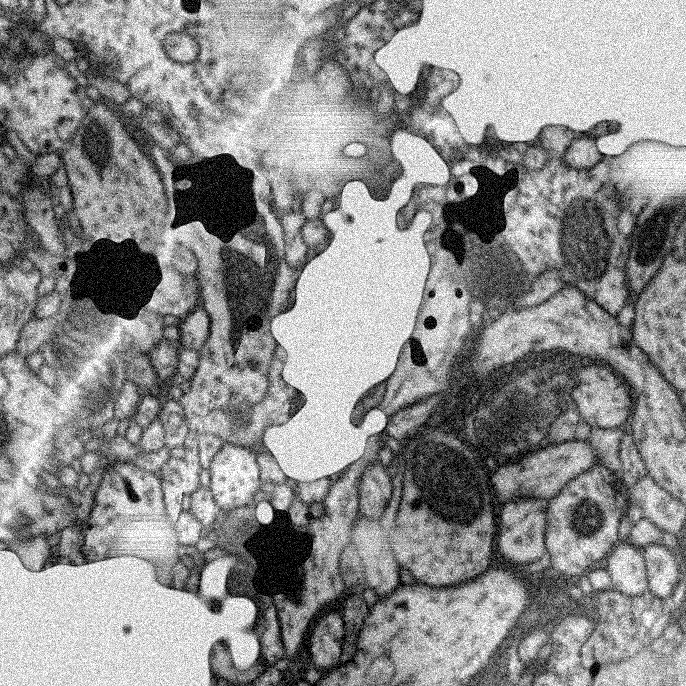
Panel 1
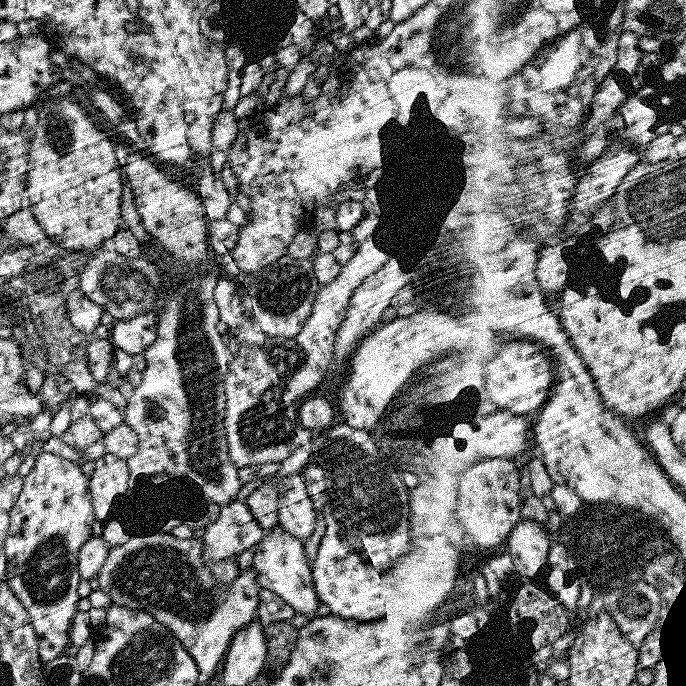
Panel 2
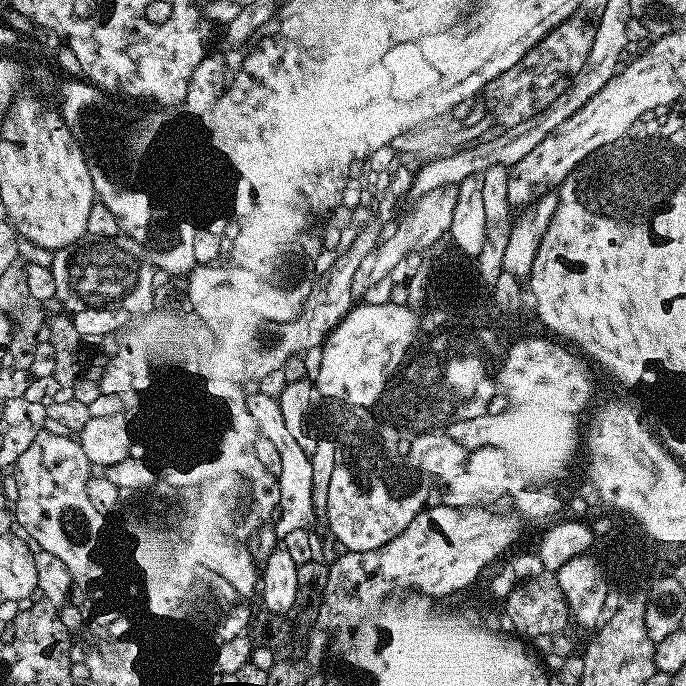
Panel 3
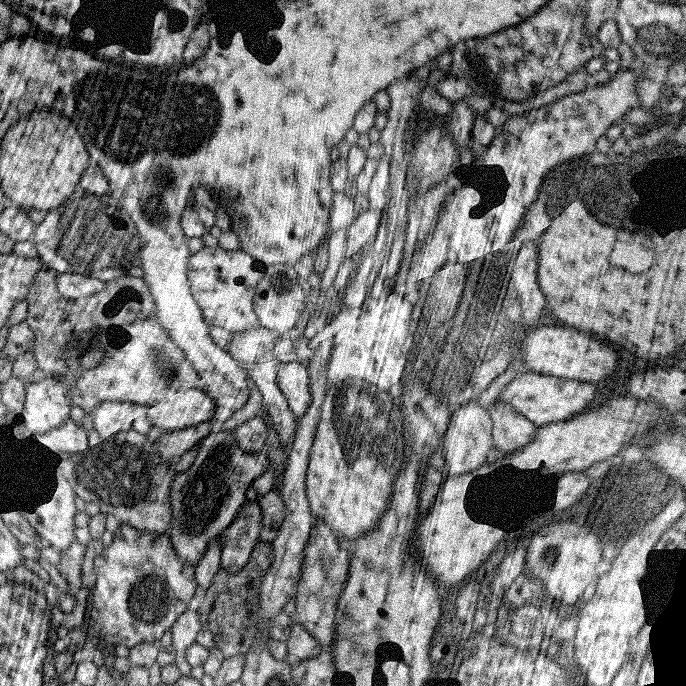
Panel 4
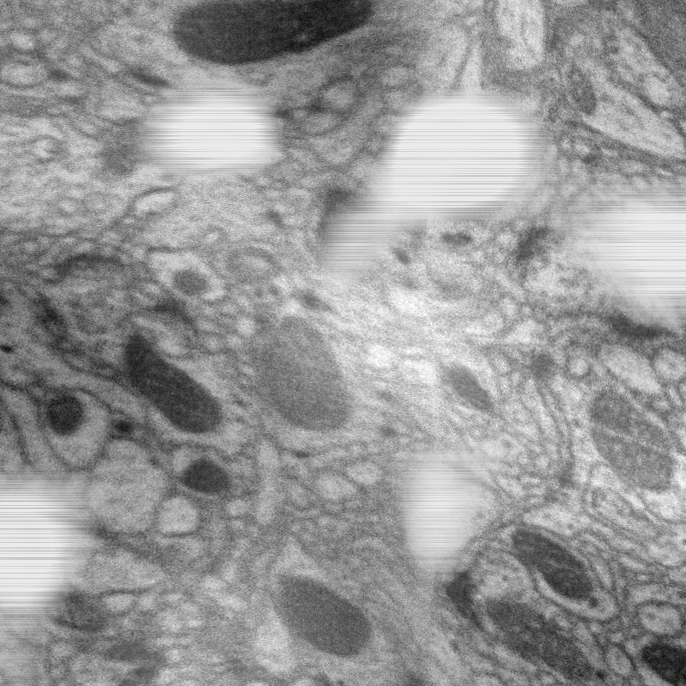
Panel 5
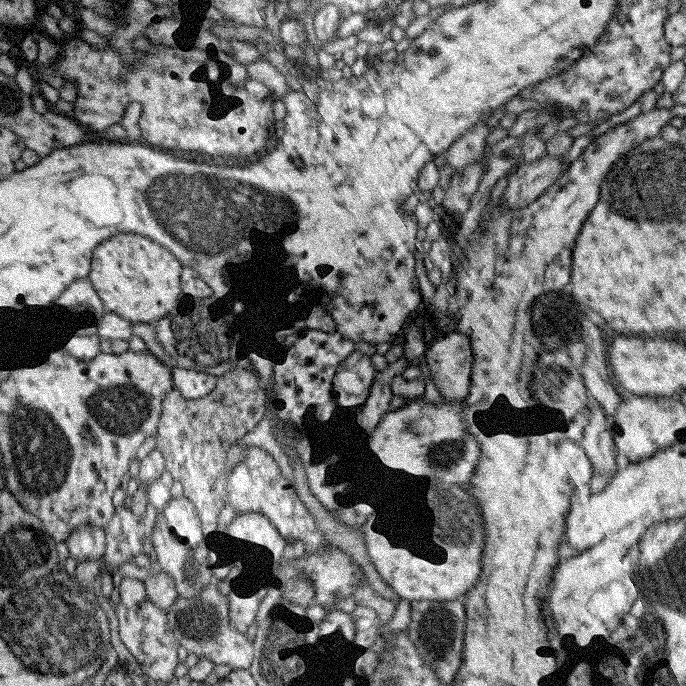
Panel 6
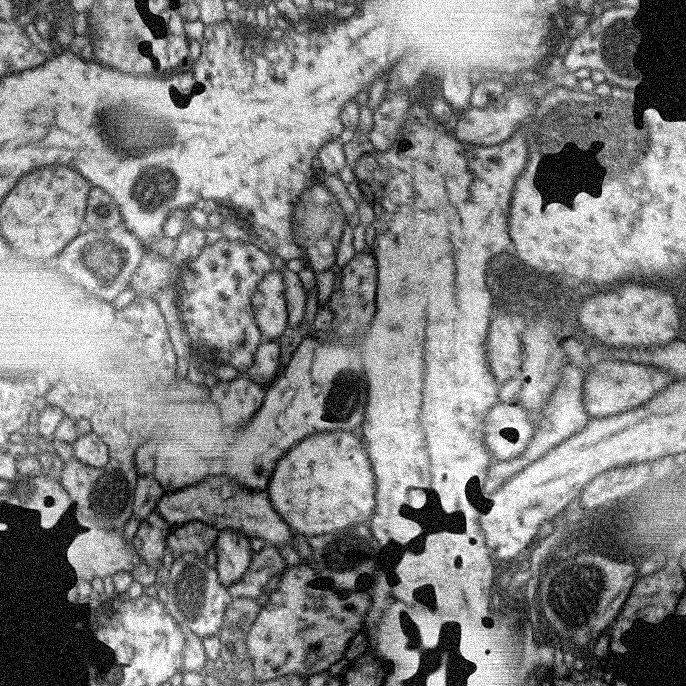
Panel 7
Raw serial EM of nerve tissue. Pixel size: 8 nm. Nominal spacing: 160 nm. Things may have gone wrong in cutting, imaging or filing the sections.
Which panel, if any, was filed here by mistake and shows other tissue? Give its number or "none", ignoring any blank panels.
5

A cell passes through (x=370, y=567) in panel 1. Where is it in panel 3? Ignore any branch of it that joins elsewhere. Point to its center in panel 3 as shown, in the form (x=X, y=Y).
(x=296, y=486)

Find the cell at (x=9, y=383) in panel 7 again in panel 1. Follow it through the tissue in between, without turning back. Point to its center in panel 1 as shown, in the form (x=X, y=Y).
(x=7, y=413)

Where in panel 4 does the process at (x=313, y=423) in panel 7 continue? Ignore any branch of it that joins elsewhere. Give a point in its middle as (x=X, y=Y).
(x=374, y=340)

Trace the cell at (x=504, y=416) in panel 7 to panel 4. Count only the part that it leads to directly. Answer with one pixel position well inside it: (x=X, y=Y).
(x=466, y=443)

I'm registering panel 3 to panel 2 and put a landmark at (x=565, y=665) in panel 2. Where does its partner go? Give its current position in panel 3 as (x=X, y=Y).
(x=578, y=659)

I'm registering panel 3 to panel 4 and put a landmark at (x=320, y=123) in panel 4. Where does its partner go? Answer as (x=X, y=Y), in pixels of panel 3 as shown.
(x=341, y=144)

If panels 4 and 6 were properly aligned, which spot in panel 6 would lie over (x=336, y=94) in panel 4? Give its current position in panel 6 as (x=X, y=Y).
(x=397, y=172)

